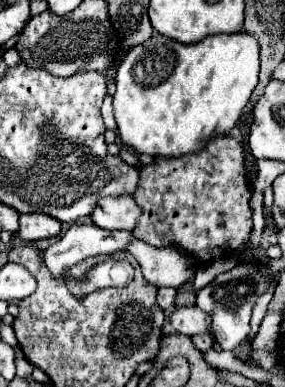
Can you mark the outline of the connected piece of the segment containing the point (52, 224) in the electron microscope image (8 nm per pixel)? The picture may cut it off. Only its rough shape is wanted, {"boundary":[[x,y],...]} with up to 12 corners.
{"boundary":[[21,214],[25,242],[57,236],[62,223],[47,214]]}

